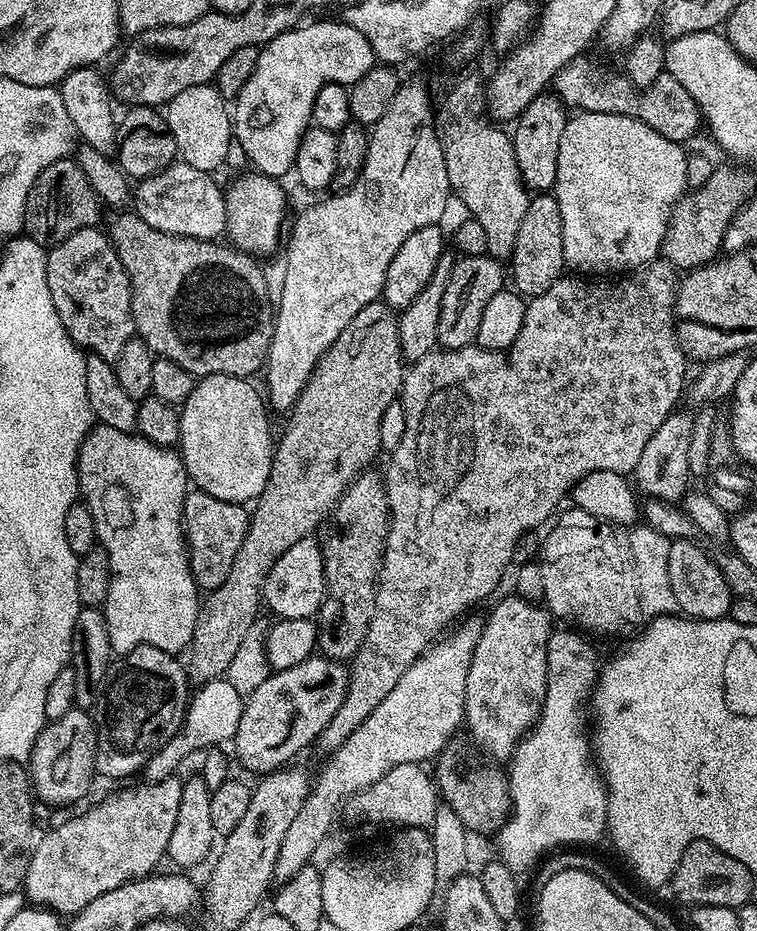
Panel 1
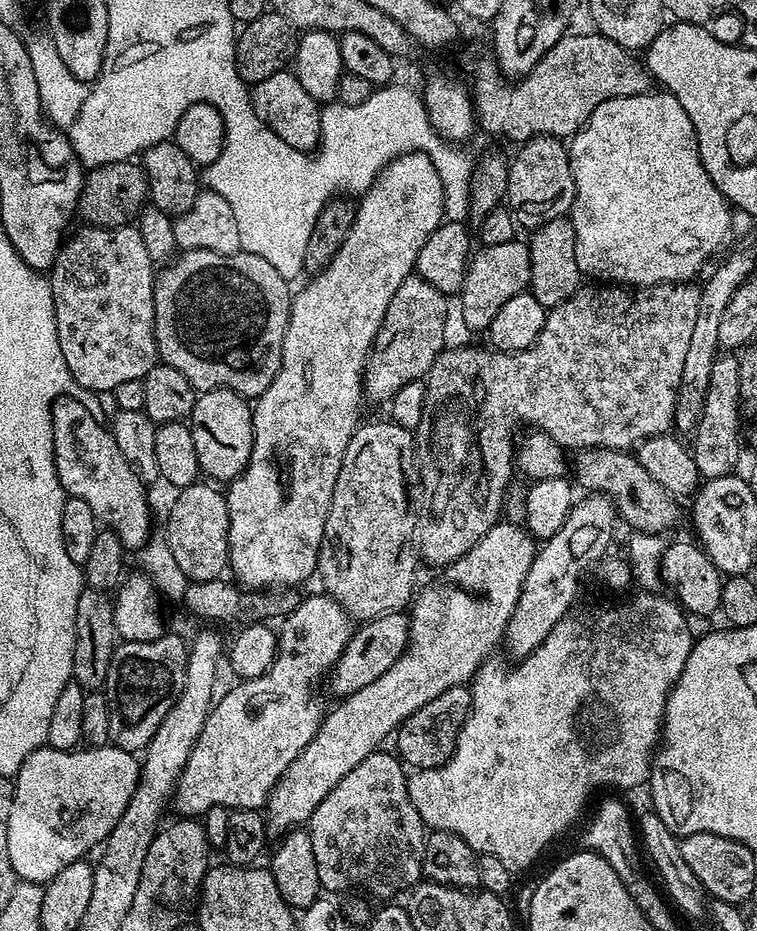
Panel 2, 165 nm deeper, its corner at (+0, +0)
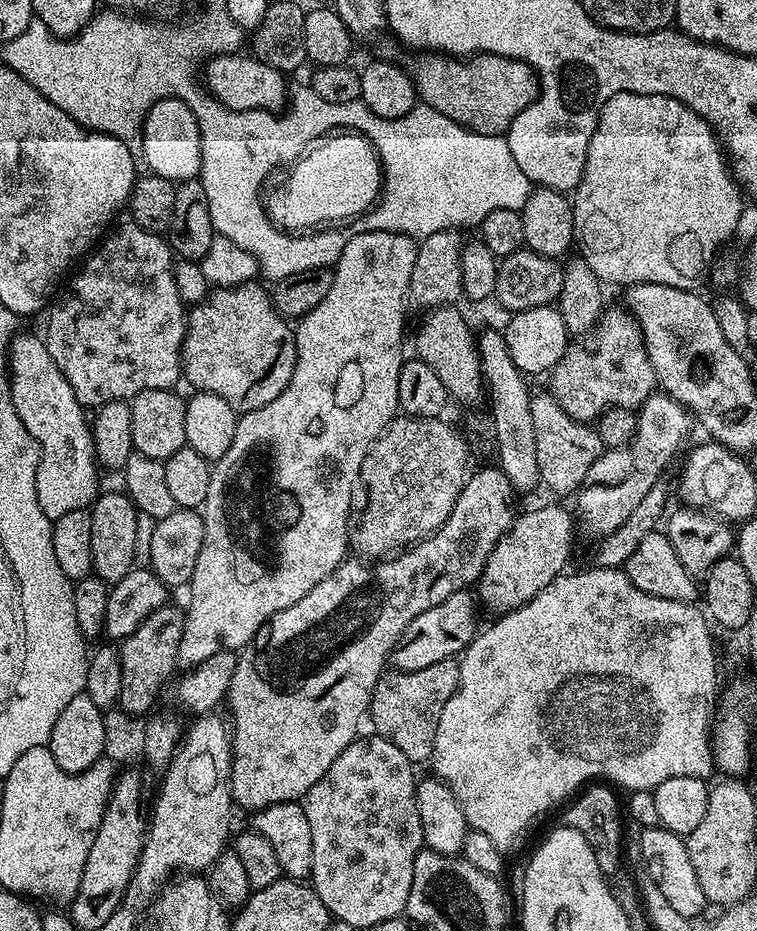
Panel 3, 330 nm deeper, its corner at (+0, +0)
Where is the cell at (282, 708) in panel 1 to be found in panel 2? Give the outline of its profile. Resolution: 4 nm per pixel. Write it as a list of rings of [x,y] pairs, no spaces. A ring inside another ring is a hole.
[[[403,611],[387,612],[384,616],[363,621],[353,631],[344,652],[332,667],[330,681],[332,680],[332,692],[336,698],[354,694],[362,690],[362,686],[370,686],[370,682],[382,678],[382,674],[386,674],[386,670],[390,670],[390,666],[394,666],[394,662],[398,662],[404,653],[404,647],[408,645],[409,627],[409,617]]]

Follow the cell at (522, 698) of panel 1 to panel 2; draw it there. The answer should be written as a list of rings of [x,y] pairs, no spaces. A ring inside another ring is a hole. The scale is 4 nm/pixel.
[[[601,494],[585,495],[585,500],[573,503],[572,513],[566,518],[562,530],[554,534],[554,538],[543,541],[537,547],[536,557],[526,574],[526,582],[523,583],[518,606],[514,606],[514,614],[510,614],[510,622],[504,631],[502,641],[503,647],[508,647],[508,652],[512,658],[523,658],[529,656],[538,646],[542,646],[544,639],[558,626],[558,622],[564,616],[573,611],[572,603],[576,600],[576,595],[580,592],[580,579],[584,576],[584,568],[591,564],[599,565],[605,559],[604,551],[608,548],[608,543],[612,540],[612,527],[618,524],[618,513],[616,507],[607,496]]]

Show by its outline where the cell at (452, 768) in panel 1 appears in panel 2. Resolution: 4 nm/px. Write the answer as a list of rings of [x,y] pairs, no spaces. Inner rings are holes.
[[[456,684],[450,690],[442,690],[434,702],[426,702],[411,718],[405,720],[395,733],[395,751],[409,769],[437,768],[445,764],[456,748],[456,739],[469,712],[472,711],[471,687]]]

